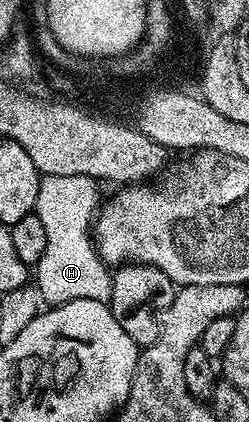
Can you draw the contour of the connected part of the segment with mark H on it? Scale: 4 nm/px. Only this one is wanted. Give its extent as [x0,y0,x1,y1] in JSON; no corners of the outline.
[33,174,114,306]

